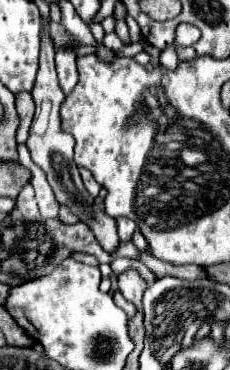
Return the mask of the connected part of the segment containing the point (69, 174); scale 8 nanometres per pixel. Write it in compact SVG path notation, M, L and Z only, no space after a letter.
M45 24L45 40L41 42L41 56L39 56L39 74L35 80L35 88L33 88L33 100L35 100L35 116L33 116L33 124L31 124L31 132L29 132L29 140L27 140L27 148L31 152L33 162L47 174L47 180L53 188L55 200L61 206L67 206L71 210L71 214L75 214L83 224L89 226L89 230L93 232L95 240L101 244L101 248L105 248L105 252L113 254L119 246L119 234L117 234L117 224L115 220L101 208L93 208L95 200L93 196L85 190L77 164L73 162L73 146L75 140L71 134L67 134L61 128L61 116L59 116L59 108L65 100L65 94L61 92L59 84L57 84L57 72L55 72L55 50L53 50L53 42L49 38L49 24Z

